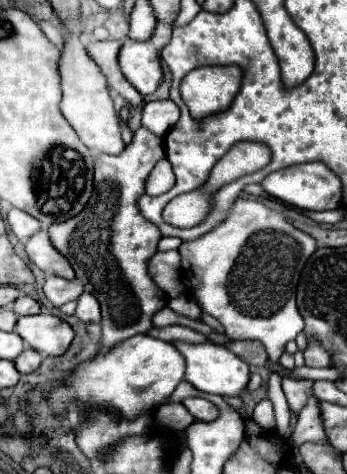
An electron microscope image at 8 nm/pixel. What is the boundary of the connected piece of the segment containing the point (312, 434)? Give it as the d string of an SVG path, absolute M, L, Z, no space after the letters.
M310 394L306 406L300 410L296 430L292 434L292 442L322 442L324 440L324 422L320 422L320 402L314 394Z

